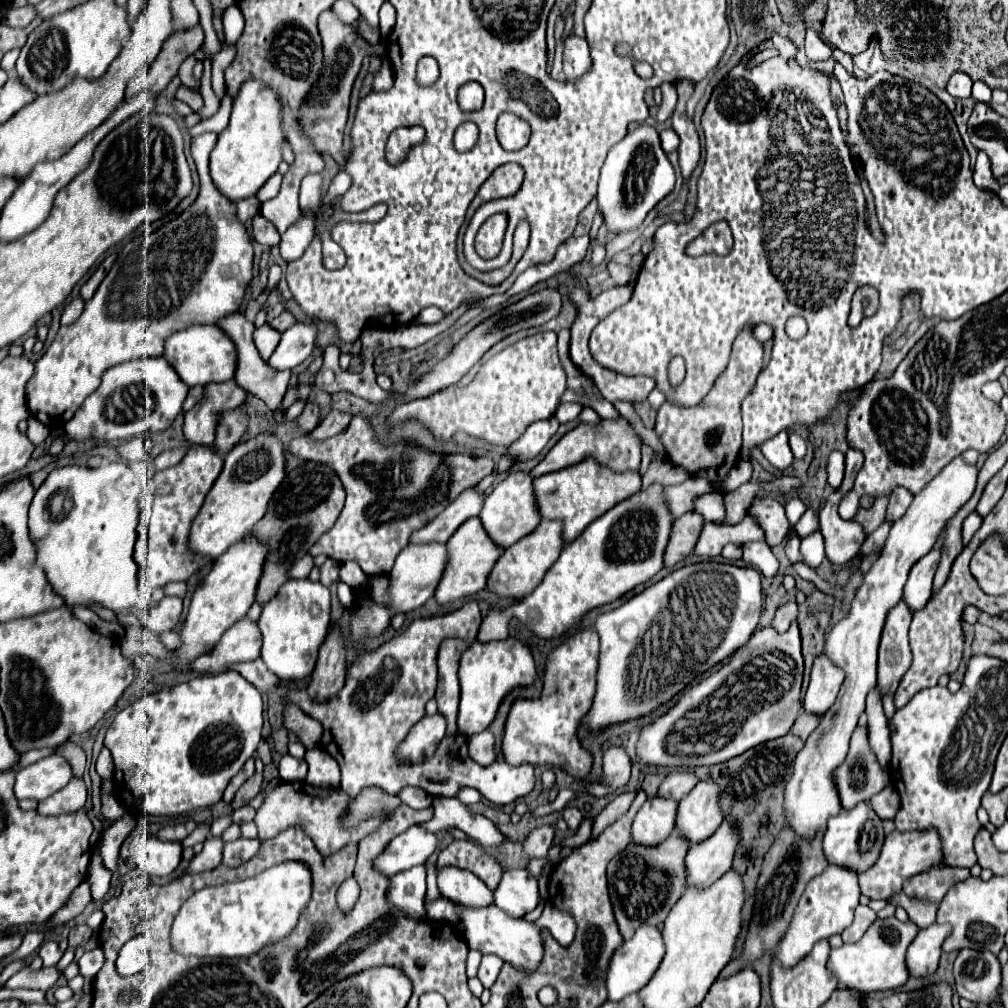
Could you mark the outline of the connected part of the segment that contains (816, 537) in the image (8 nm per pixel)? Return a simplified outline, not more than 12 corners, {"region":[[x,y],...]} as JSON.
{"region":[[820,532],[800,542],[804,563],[818,568],[824,554],[824,538]]}

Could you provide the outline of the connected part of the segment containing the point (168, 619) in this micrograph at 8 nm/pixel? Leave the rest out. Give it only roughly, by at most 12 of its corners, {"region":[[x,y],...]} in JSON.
{"region":[[164,596],[150,612],[146,626],[156,636],[180,622],[182,600]]}

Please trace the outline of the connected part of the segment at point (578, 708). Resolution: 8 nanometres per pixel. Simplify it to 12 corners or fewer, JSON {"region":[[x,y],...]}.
{"region":[[596,630],[546,660],[544,690],[510,708],[502,752],[586,776]]}

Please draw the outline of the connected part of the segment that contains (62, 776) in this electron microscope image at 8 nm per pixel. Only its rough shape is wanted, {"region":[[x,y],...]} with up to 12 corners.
{"region":[[48,756],[16,774],[16,798],[46,800],[72,780],[70,764]]}

